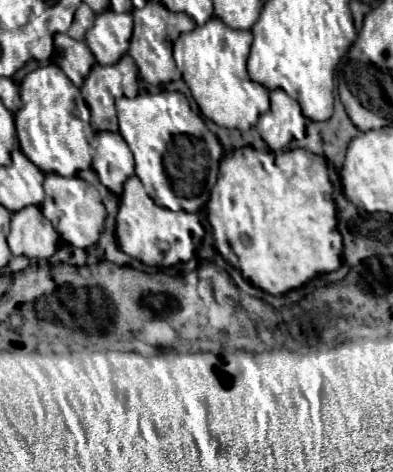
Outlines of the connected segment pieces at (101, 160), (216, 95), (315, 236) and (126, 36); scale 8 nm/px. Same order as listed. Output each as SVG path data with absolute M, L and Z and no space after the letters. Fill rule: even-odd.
M98 132L92 142L92 168L100 176L100 182L114 192L122 194L124 182L134 176L134 158L120 134Z
M218 18L208 20L204 26L198 26L188 34L180 34L180 38L173 43L173 57L182 72L182 79L198 102L200 112L218 126L250 130L256 126L258 116L270 108L269 91L262 84L252 82L246 72L250 46L250 30L228 28Z
M244 146L222 158L220 178L226 178L232 184L232 218L226 222L226 236L240 260L242 276L254 286L262 288L268 294L280 296L323 273L333 272L342 265L343 238L337 228L337 208L332 197L333 185L328 178L325 158L302 148L276 154L268 149L258 150ZM244 216L252 220L252 234L242 232Z
M106 10L96 16L94 26L86 32L86 44L98 64L116 64L128 52L132 36L132 14L116 14Z

